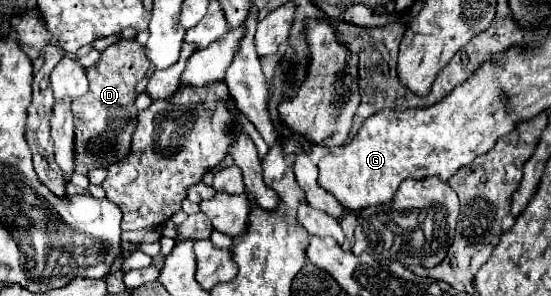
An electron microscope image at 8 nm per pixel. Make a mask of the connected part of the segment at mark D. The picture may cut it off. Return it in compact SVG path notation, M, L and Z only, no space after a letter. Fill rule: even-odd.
M121 39L109 45L95 67L87 69L89 91L83 97L73 99L75 115L75 173L89 175L93 169L107 169L109 165L125 159L131 149L131 135L137 125L135 85L147 75L151 63L145 55L145 47L135 39Z

